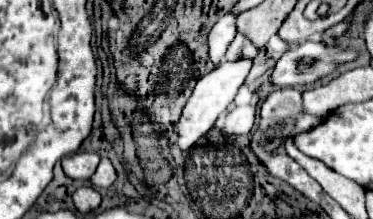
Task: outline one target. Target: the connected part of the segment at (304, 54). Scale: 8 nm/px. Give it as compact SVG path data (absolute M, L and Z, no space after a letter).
M306 41L300 47L288 49L276 61L272 83L278 87L296 87L296 85L312 83L328 75L338 63L352 61L354 57L356 57L356 51L352 49Z

